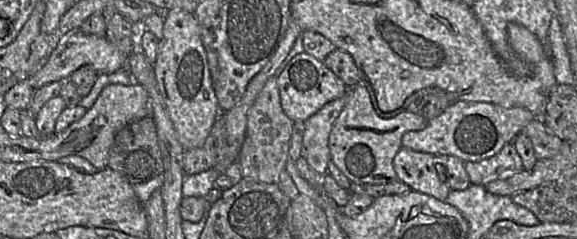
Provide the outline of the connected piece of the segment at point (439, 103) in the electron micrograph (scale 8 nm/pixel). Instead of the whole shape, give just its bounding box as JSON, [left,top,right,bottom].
[404,87,449,120]

